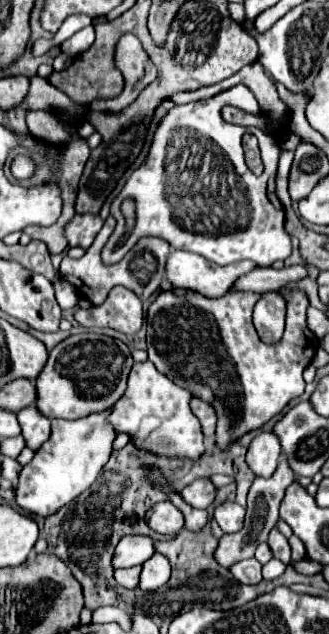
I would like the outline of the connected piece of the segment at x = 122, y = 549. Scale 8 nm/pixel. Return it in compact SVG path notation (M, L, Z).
M125 536L119 540L111 566L113 568L129 568L139 566L153 556L153 542L147 536Z

